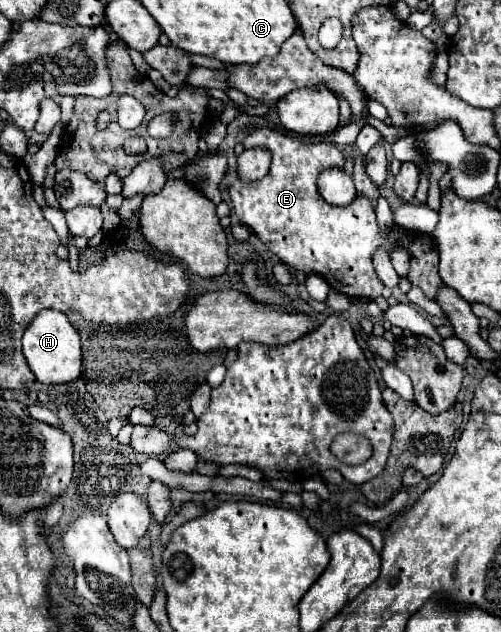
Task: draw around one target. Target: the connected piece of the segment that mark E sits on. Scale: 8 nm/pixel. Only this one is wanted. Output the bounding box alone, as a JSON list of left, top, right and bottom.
[232,128,442,300]

